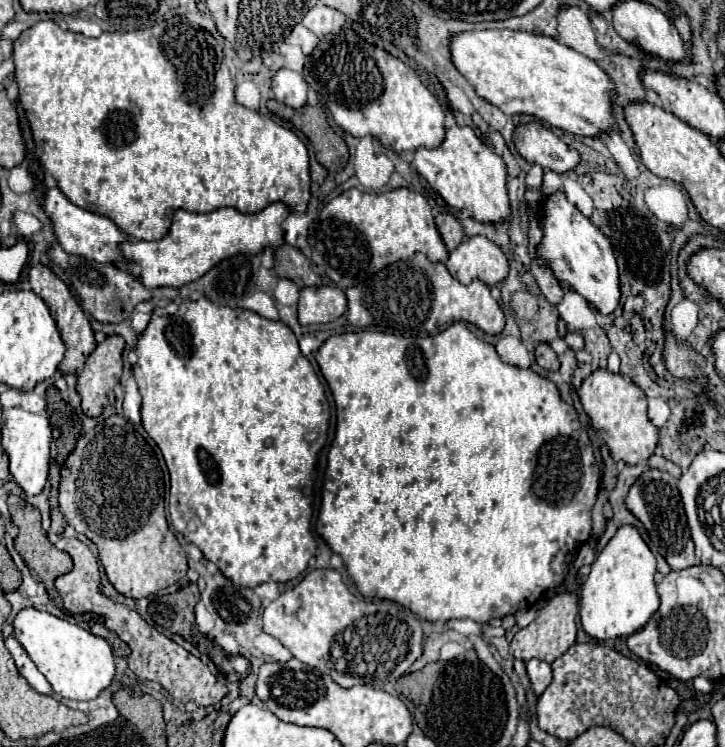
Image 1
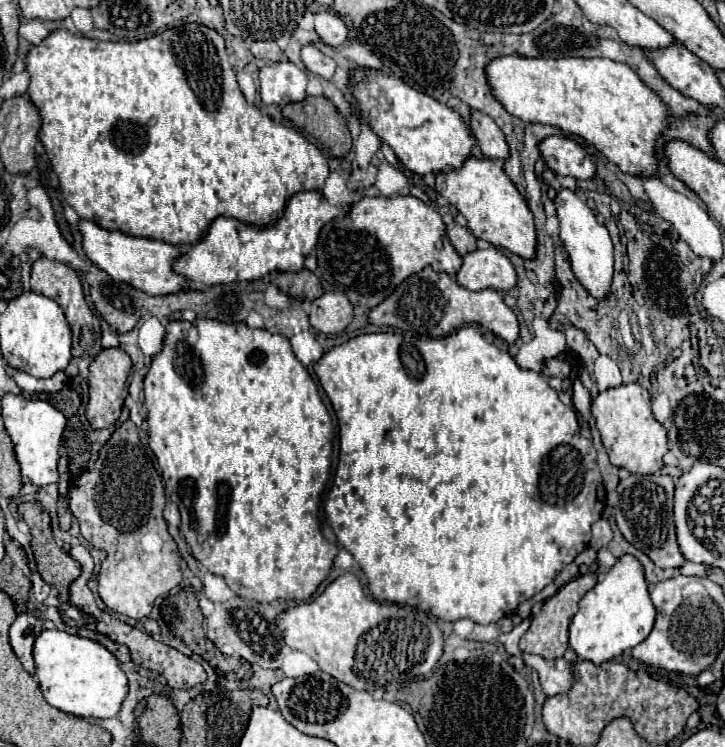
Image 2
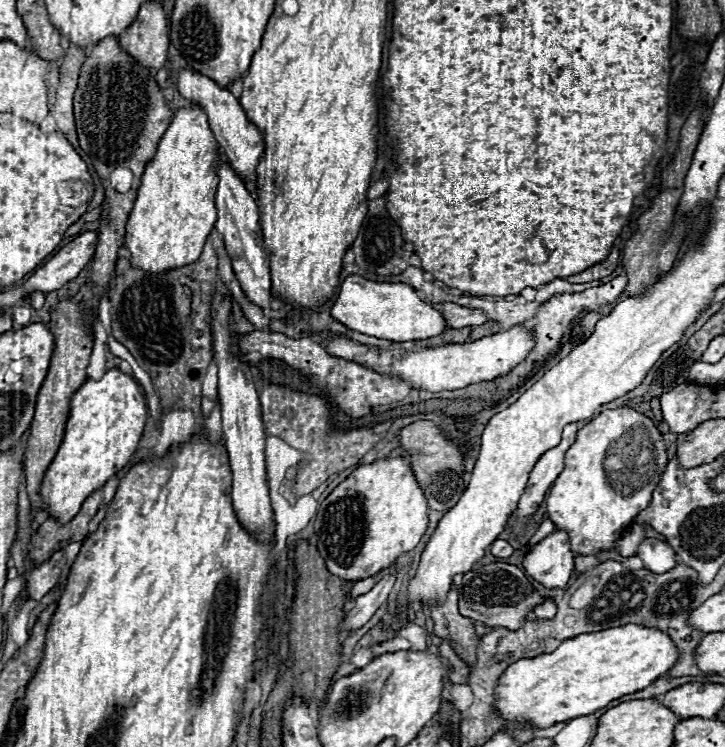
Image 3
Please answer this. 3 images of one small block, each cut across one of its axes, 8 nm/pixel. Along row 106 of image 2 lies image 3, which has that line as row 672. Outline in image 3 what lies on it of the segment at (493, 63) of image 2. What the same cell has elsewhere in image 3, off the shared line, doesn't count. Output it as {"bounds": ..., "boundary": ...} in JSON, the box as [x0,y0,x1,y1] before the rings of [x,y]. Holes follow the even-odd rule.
{"bounds":[496,624,680,728],"boundary":[[[624,624],[564,640],[554,652],[522,658],[506,668],[496,686],[496,708],[510,726],[546,728],[604,708],[624,694],[638,692],[664,676],[680,658],[672,638],[660,628]]]}

